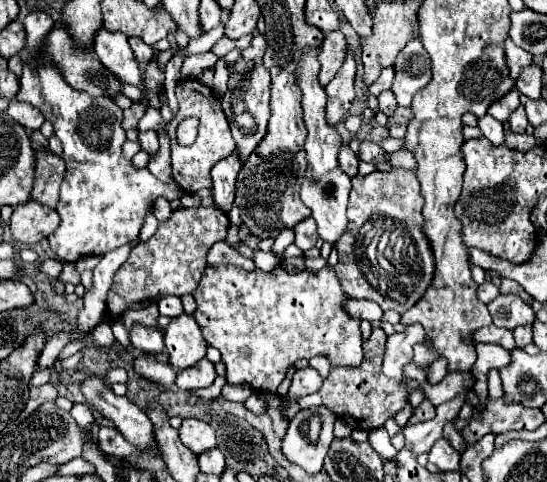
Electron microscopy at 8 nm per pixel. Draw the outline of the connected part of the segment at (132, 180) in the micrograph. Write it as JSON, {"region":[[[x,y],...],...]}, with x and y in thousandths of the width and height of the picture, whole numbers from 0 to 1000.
{"region":[[[99,131],[44,135],[29,205],[73,226],[80,247],[95,255],[99,280],[117,305],[113,330],[121,334],[121,363],[102,434],[110,467],[88,492],[91,517],[117,546],[135,546],[154,529],[190,529],[201,517],[238,504],[252,492],[278,417],[289,409],[307,409],[307,417],[314,417],[336,405],[318,376],[303,384],[271,351],[245,351],[241,338],[223,326],[223,301],[230,293],[223,226],[197,201],[165,201],[161,193],[121,176]]]}

